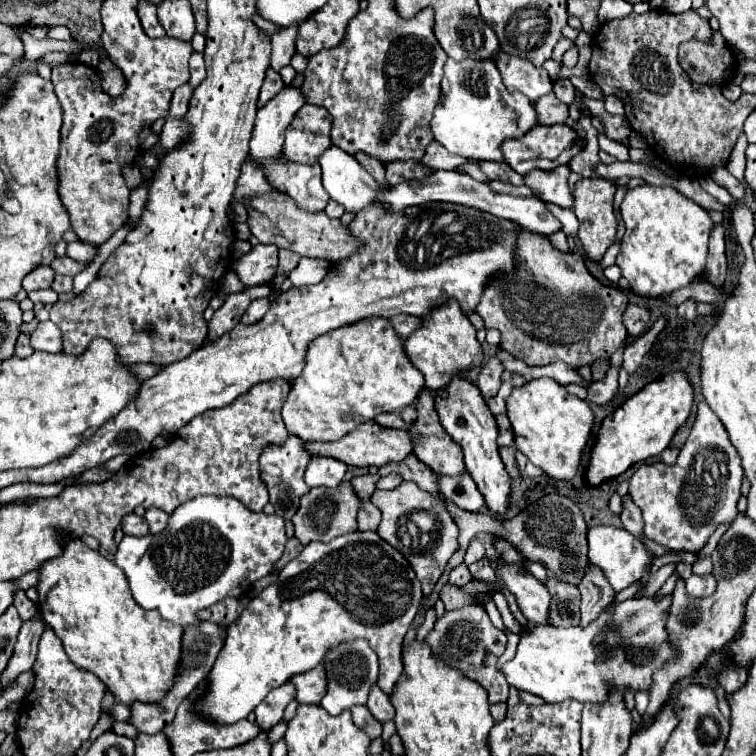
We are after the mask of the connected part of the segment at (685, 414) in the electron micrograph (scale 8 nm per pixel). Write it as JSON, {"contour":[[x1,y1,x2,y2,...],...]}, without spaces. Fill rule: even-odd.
{"contour":[[683,372,667,374,665,378,655,380,647,384,641,392,633,394,623,406,619,406,603,420,597,432,595,444,591,448,589,466,585,470,587,486,601,486,603,482,613,480,625,470,629,470,633,464,659,456,669,446,677,428,689,418,691,406,693,388]]}

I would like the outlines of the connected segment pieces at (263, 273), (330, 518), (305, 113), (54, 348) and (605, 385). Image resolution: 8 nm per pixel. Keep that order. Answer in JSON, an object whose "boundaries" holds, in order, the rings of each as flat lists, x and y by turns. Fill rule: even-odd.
{"boundaries":[[[257,244,251,248,249,254,241,256,233,270,237,272,239,280,245,286,259,286,267,284,269,280,275,278,277,270,277,252,279,248,273,244]],[[341,482,337,488,329,490,329,488,311,488,303,498,301,498,301,506,297,510,297,514,291,518,293,526,295,526,295,538,305,546,311,540,319,540,319,542,329,542,337,536,349,534,357,530,357,508,359,508,359,498,353,492,349,482]],[[305,104,297,110,293,122,285,132,283,156,297,164,315,164,319,156,331,146,331,118,321,106]],[[39,322,31,332,31,348,37,352,61,352,61,330,51,322]],[[623,348,613,354,613,366,607,370,605,378,591,382,591,386,587,388,587,392,589,392,587,400,589,402,607,404,617,394,617,368,621,366,621,358,623,358]]]}

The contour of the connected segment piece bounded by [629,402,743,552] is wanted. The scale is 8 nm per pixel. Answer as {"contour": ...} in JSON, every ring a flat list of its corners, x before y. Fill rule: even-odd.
{"contour":[[699,402,691,434,679,450,675,466,665,466,663,462,639,466,629,480,629,494,643,512,647,538,671,550,697,552,721,522,733,522,737,518,741,478,741,458,731,444,723,422,707,402],[693,486,699,486,701,490,701,498,697,502,699,512,693,512]]}

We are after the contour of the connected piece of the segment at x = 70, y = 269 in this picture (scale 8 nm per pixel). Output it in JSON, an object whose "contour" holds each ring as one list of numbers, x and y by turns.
{"contour":[[55,258,51,264,49,264,57,274,67,274,67,276,75,276,83,270,83,266,79,262,73,262,71,258]]}

